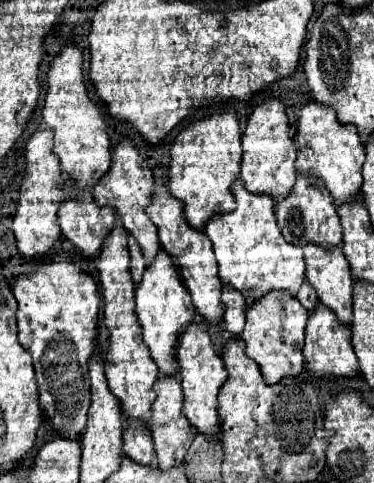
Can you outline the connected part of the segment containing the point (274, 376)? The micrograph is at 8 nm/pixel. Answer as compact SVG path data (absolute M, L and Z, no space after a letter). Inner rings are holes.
M272 290L246 310L246 326L242 338L246 342L246 356L256 360L268 384L278 382L284 376L298 376L304 370L304 328L308 310L288 294L286 290Z

